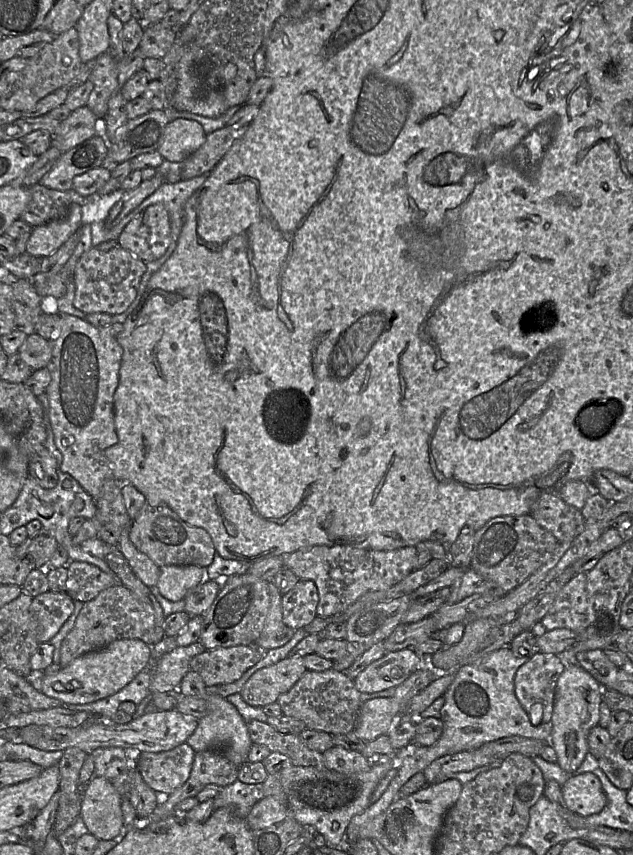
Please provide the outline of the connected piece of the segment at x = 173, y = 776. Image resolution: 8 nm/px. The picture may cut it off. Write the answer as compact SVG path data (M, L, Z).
M186 742L169 751L133 753L133 767L159 796L167 796L187 781L195 753Z

